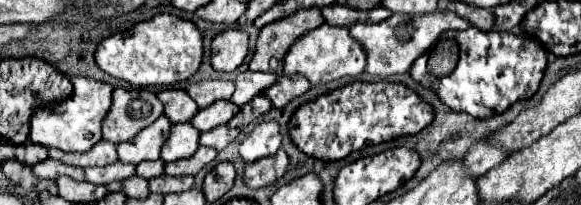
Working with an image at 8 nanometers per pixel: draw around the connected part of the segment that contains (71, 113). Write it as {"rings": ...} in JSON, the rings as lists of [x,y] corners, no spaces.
{"rings":[[[71,78],[73,92],[69,98],[53,104],[45,104],[31,116],[31,132],[29,140],[33,144],[41,144],[47,148],[59,148],[63,152],[87,152],[101,140],[101,122],[111,108],[111,92],[113,88],[105,82],[93,78]]]}

